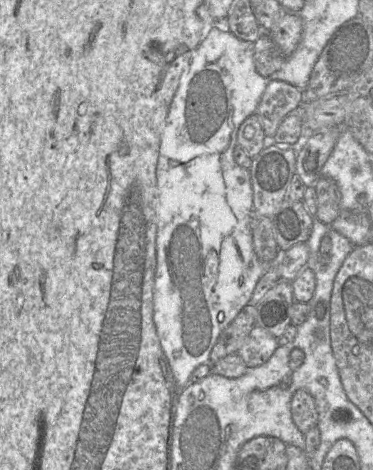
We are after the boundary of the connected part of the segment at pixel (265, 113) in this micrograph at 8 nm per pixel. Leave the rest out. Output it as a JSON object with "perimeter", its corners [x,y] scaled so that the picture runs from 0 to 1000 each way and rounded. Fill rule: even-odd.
{"perimeter":[[[732,170],[716,181],[684,238],[710,289],[732,291],[769,245],[807,243],[810,198],[764,172]]]}

